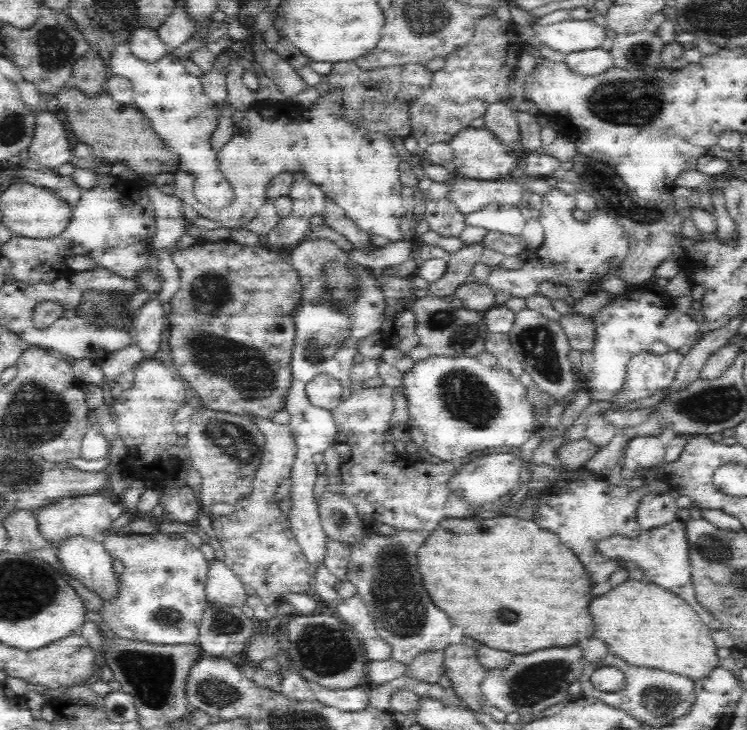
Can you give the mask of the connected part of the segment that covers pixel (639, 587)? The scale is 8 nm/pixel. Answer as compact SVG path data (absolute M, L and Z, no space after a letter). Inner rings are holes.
M628 580L608 594L596 596L590 604L590 614L596 624L596 638L602 640L610 652L624 662L640 668L656 668L690 678L694 684L710 676L718 666L718 648L712 640L712 630L700 620L700 614L674 592L648 584Z

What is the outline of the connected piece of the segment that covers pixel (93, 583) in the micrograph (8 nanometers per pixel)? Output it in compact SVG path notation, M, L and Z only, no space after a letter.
M70 536L62 540L56 556L70 578L96 592L102 600L112 602L118 596L120 578L114 572L112 556L100 540Z

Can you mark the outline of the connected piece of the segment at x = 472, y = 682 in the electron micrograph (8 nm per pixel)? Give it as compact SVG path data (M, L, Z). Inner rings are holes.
M464 642L448 644L444 656L446 676L452 680L450 692L454 692L470 708L470 712L484 712L482 702L488 700L482 696L480 684L488 670L476 660L476 650L468 648Z

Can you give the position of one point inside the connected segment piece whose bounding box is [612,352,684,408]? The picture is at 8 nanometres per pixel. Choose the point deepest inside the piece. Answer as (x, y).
(647, 373)

